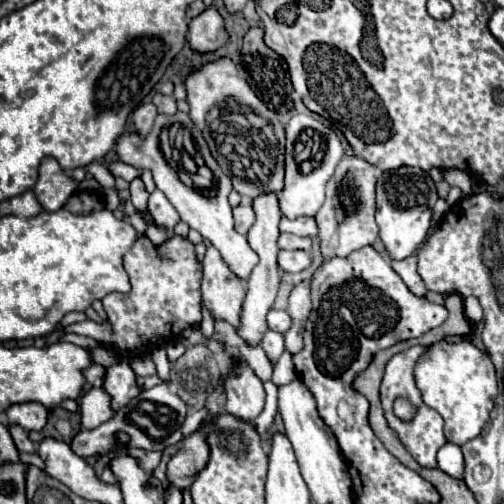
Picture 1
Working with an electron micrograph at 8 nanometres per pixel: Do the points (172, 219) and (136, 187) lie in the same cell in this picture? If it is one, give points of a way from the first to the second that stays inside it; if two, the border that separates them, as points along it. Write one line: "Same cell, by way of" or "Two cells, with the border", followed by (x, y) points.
Two cells, with the border (149, 193), (147, 207), (150, 211), (150, 214), (152, 215), (153, 221)

